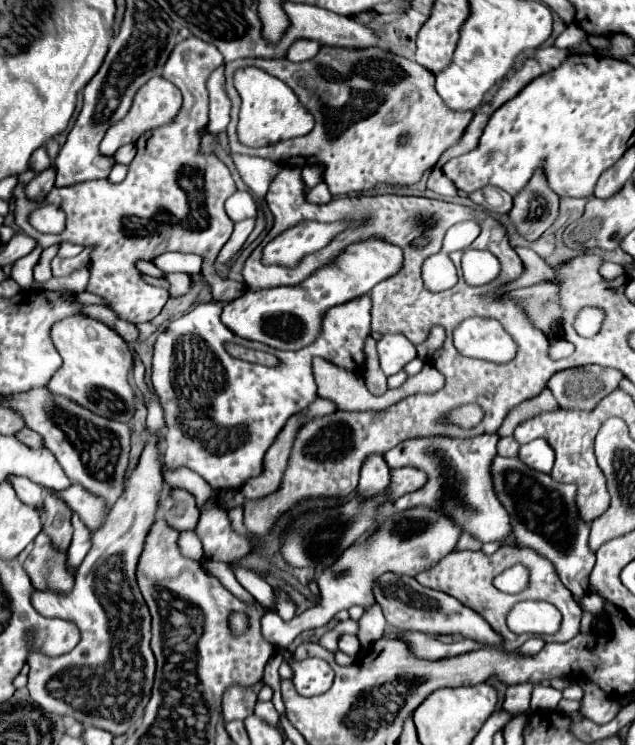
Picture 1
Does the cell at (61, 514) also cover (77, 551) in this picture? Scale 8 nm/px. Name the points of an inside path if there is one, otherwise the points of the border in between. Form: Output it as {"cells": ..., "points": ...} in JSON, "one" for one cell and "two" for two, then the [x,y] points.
{"cells":"two","points":[[67,552],[69,546],[71,545],[73,535],[72,515],[74,513]]}

